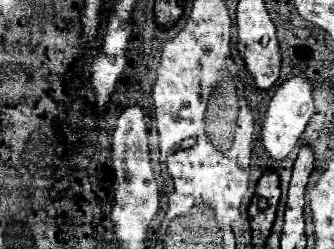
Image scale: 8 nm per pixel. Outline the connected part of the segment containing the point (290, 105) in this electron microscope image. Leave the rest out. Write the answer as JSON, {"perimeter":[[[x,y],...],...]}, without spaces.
{"perimeter":[[[298,74],[286,82],[282,82],[276,90],[276,94],[272,96],[272,100],[268,102],[266,108],[266,116],[262,122],[262,146],[266,150],[266,154],[276,160],[282,162],[288,158],[288,154],[296,148],[310,116],[314,114],[314,102],[312,102],[312,84],[304,78],[304,74]]]}

